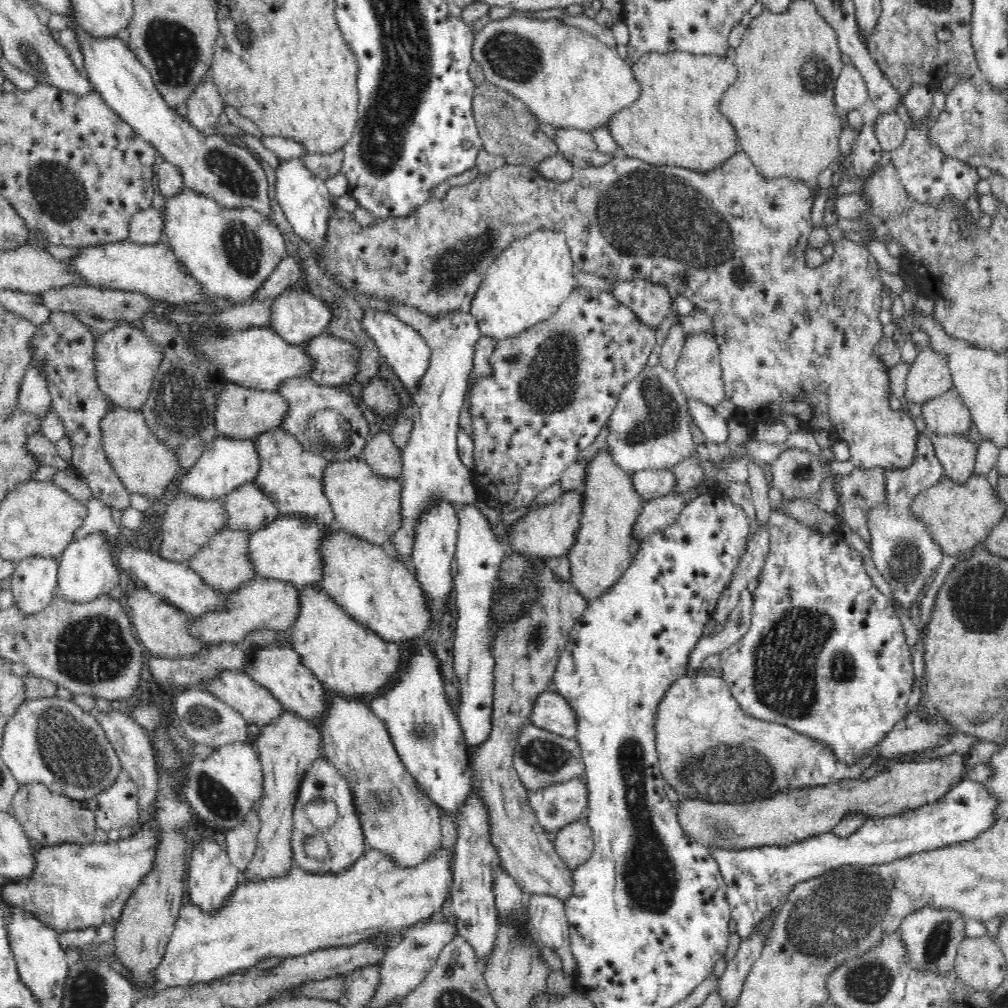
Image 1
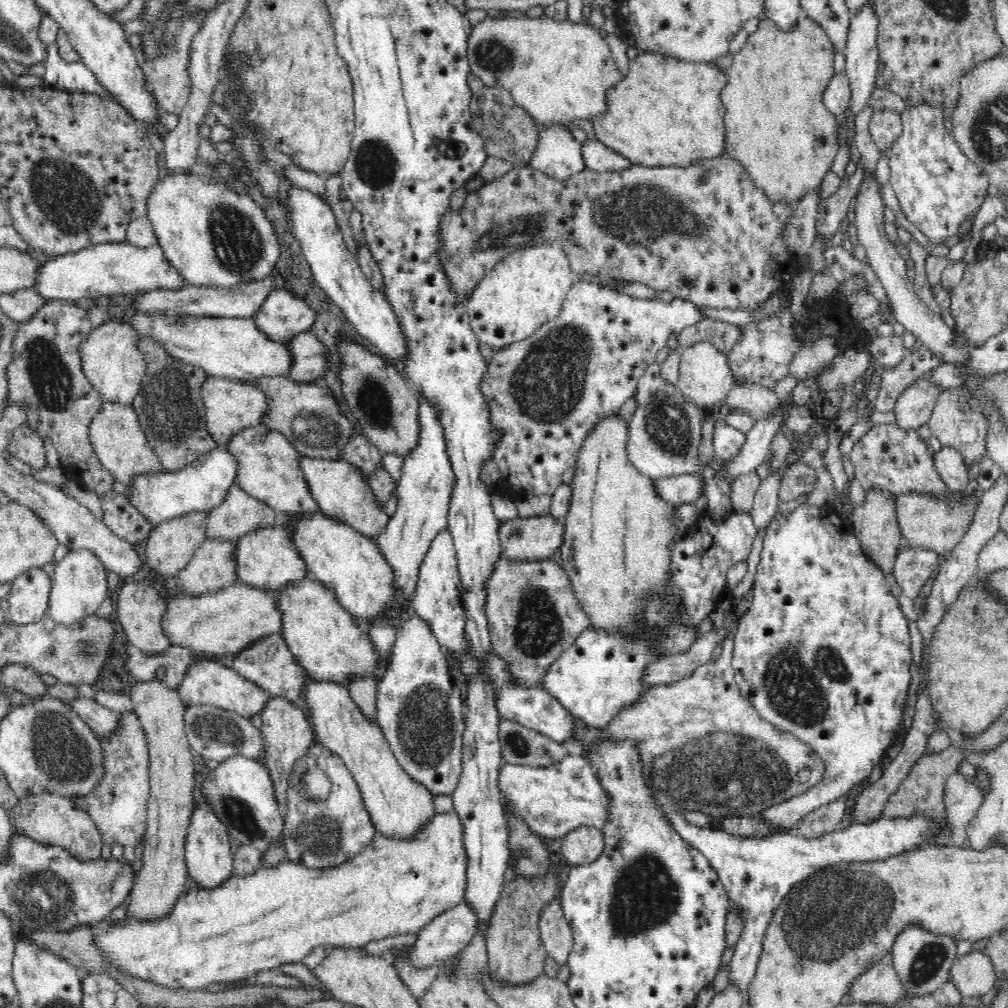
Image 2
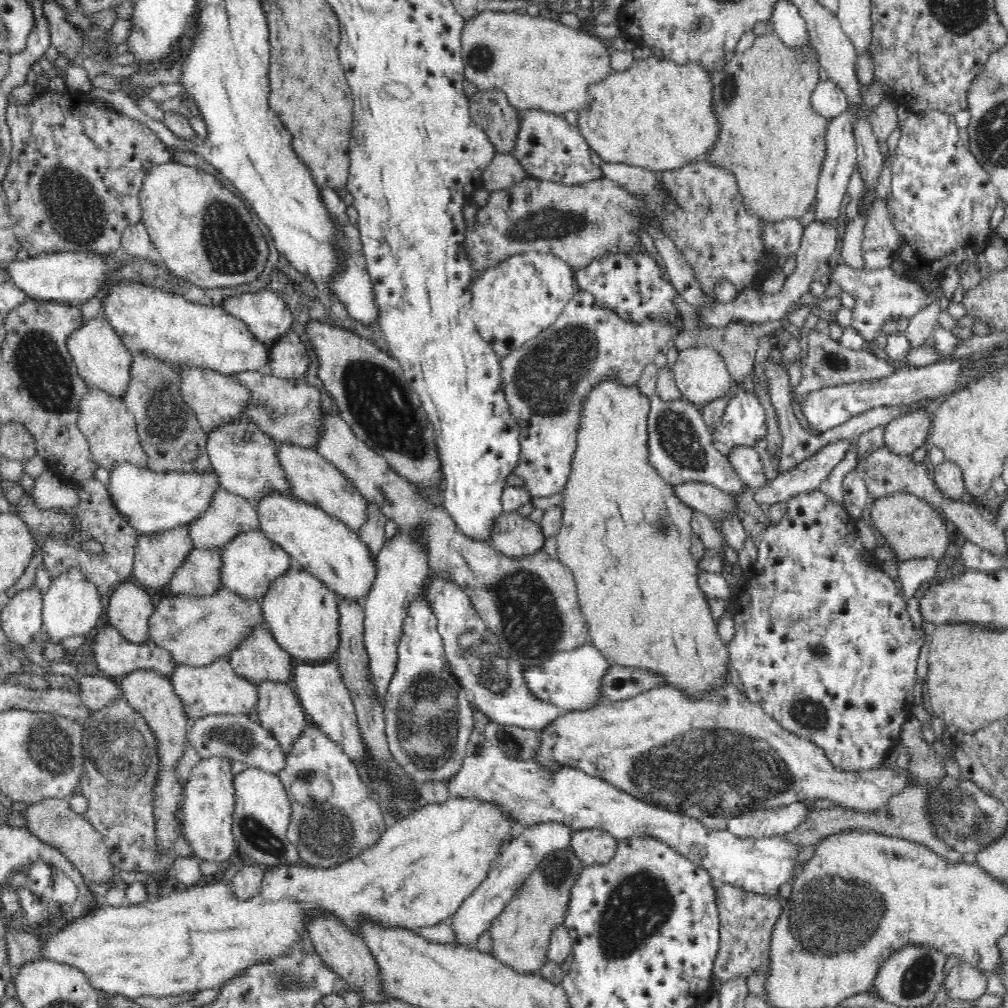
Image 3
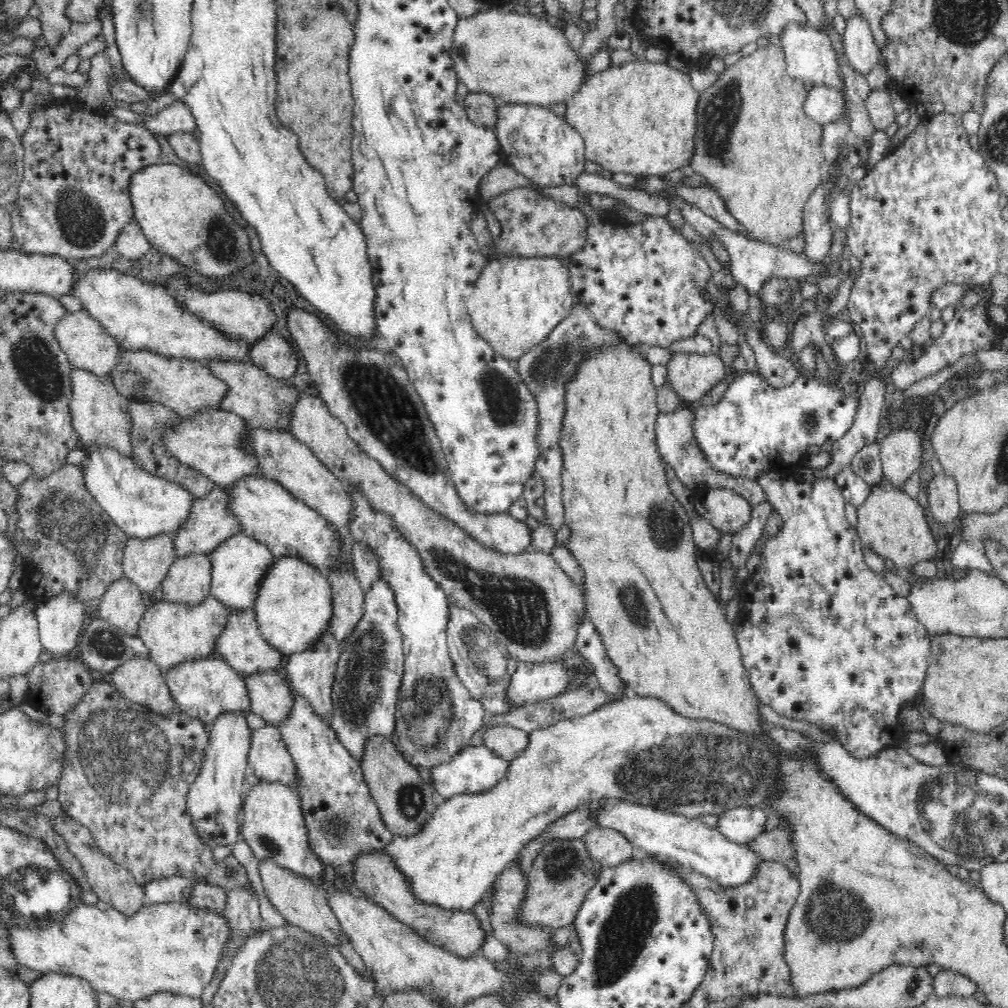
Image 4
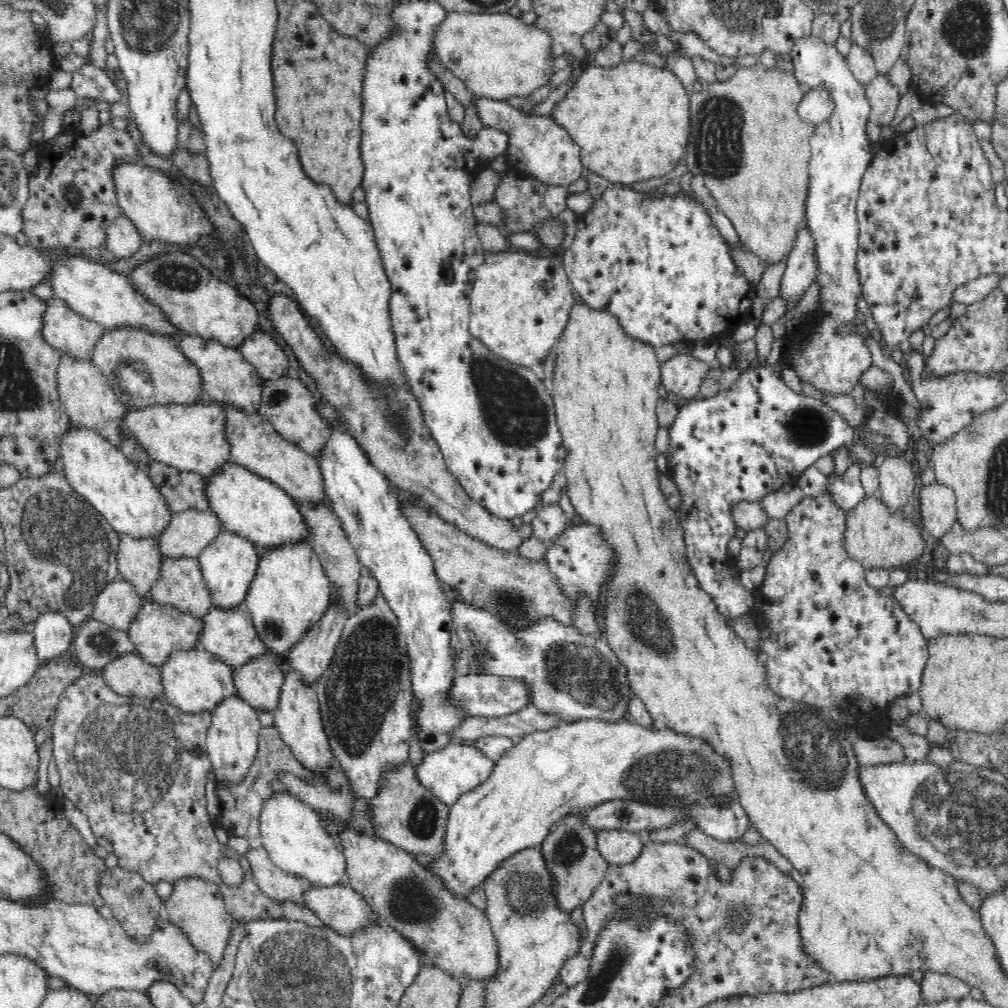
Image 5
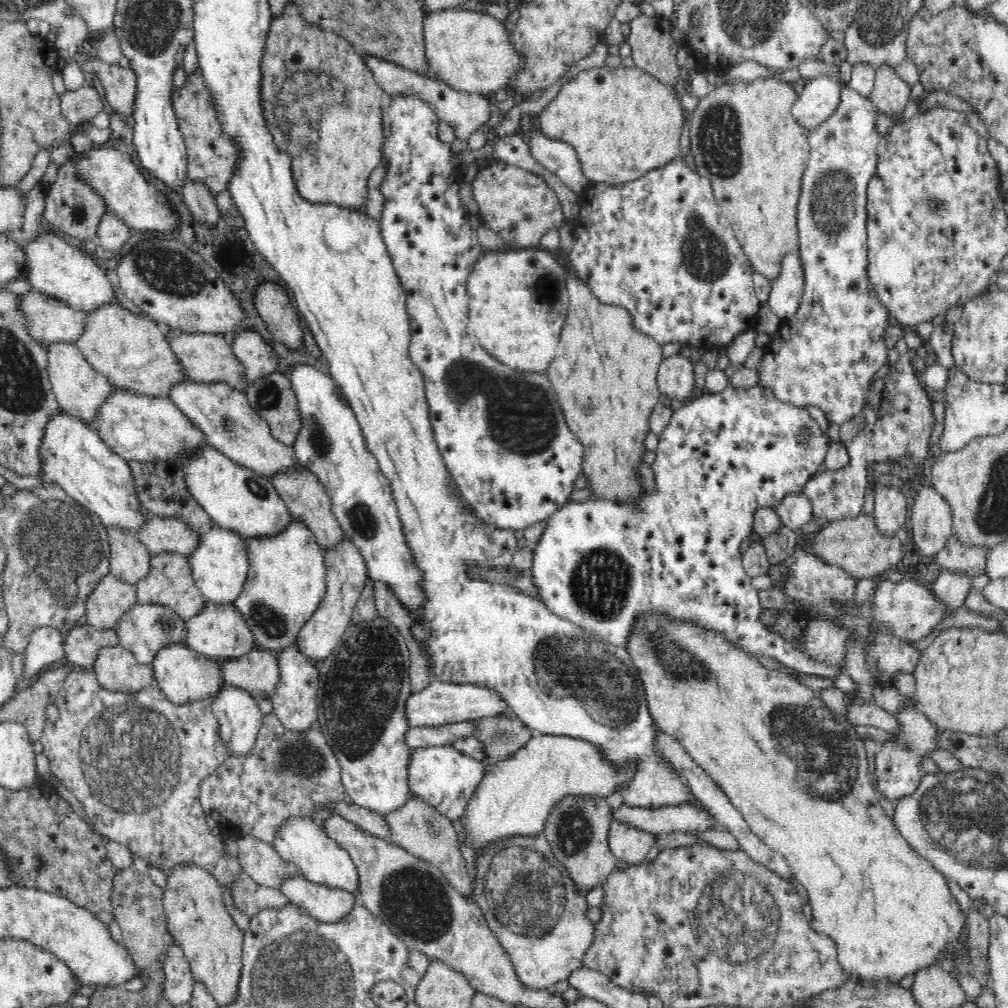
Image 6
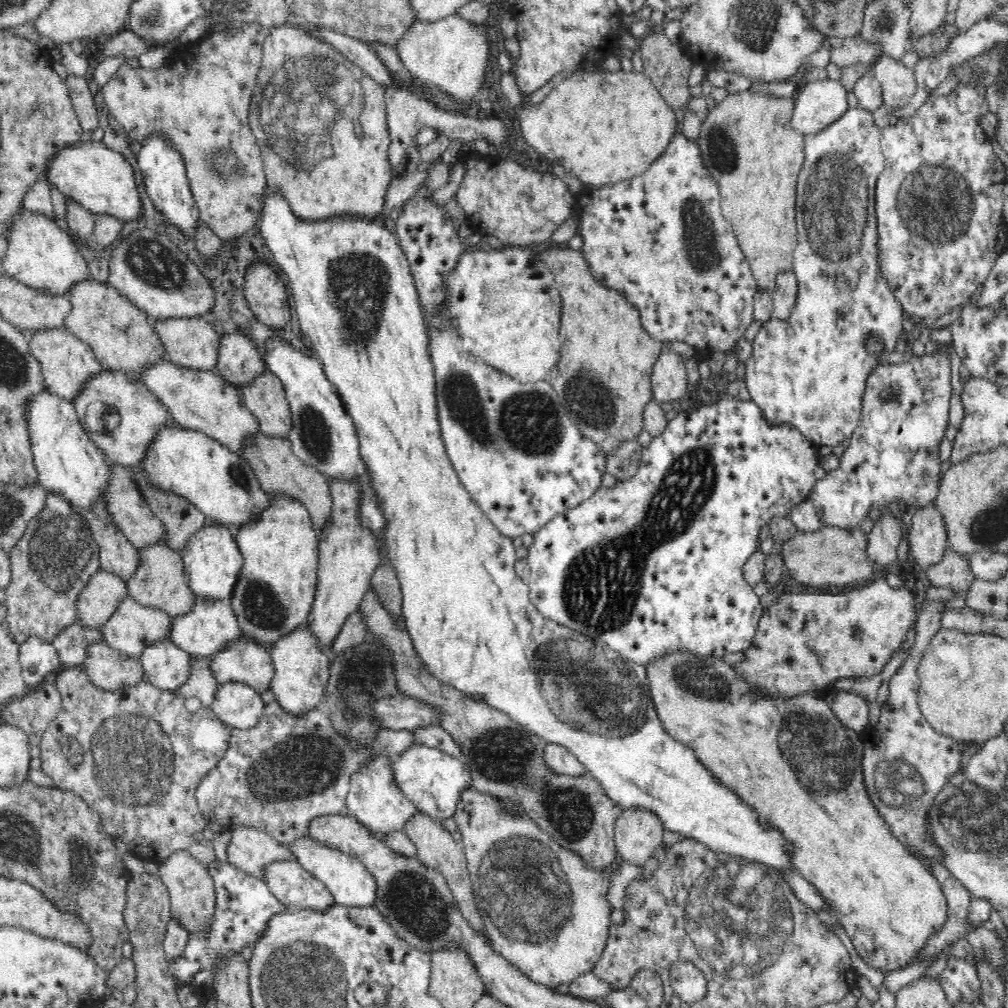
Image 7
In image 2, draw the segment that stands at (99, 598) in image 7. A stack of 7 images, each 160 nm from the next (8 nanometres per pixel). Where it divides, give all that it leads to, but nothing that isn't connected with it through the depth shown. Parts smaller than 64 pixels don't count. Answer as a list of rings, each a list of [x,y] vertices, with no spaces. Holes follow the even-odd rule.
[[[123,580],[116,606],[117,622],[130,644],[149,654],[162,654],[173,646],[162,627],[164,614],[168,610],[167,600],[160,596],[156,588],[151,588],[146,583]]]

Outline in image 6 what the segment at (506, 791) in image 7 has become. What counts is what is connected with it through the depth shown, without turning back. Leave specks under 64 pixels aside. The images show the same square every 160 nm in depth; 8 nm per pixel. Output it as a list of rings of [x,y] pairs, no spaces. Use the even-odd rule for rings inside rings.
[[[502,714],[496,718],[480,718],[480,730],[475,736],[486,743],[488,756],[484,761],[487,771],[496,761],[505,759],[513,750],[524,746],[524,743],[535,732],[520,719],[511,714]],[[569,796],[550,813],[543,831],[551,851],[566,869],[577,892],[587,894],[598,888],[615,870],[616,858],[608,846],[608,830],[612,820],[612,802],[606,799],[572,799]]]

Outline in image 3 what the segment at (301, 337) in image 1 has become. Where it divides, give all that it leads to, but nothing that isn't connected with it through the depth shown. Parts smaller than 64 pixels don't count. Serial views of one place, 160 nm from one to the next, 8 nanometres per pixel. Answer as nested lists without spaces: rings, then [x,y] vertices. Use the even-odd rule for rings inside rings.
[[[262,290],[256,294],[239,294],[223,300],[222,308],[242,320],[255,338],[267,346],[274,346],[292,332],[294,314],[280,292]]]

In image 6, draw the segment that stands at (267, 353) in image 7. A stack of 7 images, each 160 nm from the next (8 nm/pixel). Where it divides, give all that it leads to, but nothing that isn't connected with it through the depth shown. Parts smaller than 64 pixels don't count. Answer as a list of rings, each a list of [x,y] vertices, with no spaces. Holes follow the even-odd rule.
[[[296,366],[291,379],[293,390],[298,396],[298,407],[302,411],[304,426],[292,448],[306,470],[314,473],[321,482],[331,502],[346,540],[350,541],[360,554],[367,568],[367,576],[375,582],[383,582],[388,591],[396,597],[402,608],[409,612],[411,623],[409,634],[425,657],[427,677],[437,680],[434,661],[426,654],[432,629],[424,625],[427,592],[424,585],[424,571],[414,561],[412,549],[406,543],[402,519],[398,514],[396,501],[388,477],[382,473],[374,454],[368,449],[362,435],[360,423],[348,401],[338,391],[332,378],[320,373],[313,366]]]

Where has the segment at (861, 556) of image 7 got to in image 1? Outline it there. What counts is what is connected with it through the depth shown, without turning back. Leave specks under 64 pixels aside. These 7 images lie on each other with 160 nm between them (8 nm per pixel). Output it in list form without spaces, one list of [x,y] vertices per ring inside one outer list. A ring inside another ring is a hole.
[[[973,473],[965,483],[947,476],[934,486],[920,491],[912,502],[912,511],[922,517],[943,554],[956,556],[981,545],[990,536],[992,529],[1006,515],[1006,501],[1000,495],[998,487],[988,480],[988,476]]]

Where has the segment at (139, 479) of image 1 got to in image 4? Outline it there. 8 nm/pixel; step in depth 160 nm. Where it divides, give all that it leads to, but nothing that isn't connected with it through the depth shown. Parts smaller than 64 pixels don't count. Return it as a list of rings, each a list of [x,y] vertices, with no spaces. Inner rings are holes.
[[[73,368],[72,383],[74,398],[70,402],[72,426],[79,434],[81,445],[86,449],[100,449],[108,447],[118,453],[134,459],[135,453],[131,445],[132,417],[129,410],[128,397],[117,391],[117,387],[110,379],[100,379],[92,371]]]

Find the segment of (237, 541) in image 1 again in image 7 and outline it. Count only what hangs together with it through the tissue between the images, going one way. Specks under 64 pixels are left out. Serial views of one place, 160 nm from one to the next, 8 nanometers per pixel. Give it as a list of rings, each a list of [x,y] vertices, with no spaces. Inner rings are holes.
[[[154,544],[140,549],[140,566],[127,581],[129,598],[139,602],[142,606],[154,607],[170,616],[184,616],[192,612],[197,597],[188,586],[184,573],[184,565],[180,553],[168,545]]]

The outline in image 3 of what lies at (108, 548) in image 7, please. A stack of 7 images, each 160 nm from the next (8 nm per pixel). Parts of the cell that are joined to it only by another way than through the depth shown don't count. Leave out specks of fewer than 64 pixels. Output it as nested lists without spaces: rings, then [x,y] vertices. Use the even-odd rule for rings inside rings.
[[[188,524],[180,525],[164,532],[141,534],[138,542],[136,542],[132,573],[143,587],[156,592],[164,584],[168,584],[172,580],[176,570],[184,564],[184,560],[193,549],[193,545],[194,541],[192,541]]]

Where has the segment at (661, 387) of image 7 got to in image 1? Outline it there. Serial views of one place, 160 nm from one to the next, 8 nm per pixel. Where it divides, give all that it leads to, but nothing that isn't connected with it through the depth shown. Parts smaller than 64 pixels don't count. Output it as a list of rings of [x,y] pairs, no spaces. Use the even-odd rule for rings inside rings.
[[[700,332],[687,336],[680,360],[675,366],[674,377],[686,397],[699,400],[711,407],[715,407],[725,399],[719,345],[713,332]]]

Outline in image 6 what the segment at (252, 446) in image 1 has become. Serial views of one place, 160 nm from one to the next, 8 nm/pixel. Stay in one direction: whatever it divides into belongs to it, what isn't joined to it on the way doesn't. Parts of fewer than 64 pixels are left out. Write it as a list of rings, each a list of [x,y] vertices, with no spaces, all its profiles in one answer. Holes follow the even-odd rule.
[[[56,414],[48,426],[46,426],[46,436],[42,440],[43,446],[40,453],[43,458],[41,472],[42,483],[51,483],[52,481],[60,484],[62,489],[68,493],[68,496],[74,498],[88,510],[98,515],[105,527],[119,528],[120,530],[130,530],[138,533],[140,528],[146,524],[146,513],[142,511],[142,502],[138,495],[138,485],[136,485],[136,475],[130,467],[129,462],[112,451],[96,428],[86,425],[79,417],[64,414]]]

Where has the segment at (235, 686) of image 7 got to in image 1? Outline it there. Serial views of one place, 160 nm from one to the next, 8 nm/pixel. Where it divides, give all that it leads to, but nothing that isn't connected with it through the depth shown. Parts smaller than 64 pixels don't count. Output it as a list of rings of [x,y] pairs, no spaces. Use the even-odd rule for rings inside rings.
[[[214,838],[202,839],[196,845],[190,860],[188,898],[190,898],[189,902],[197,910],[202,914],[216,914],[216,912],[220,912],[228,904],[230,896],[234,894],[236,886],[241,882],[241,871],[230,863],[226,851],[222,850]]]

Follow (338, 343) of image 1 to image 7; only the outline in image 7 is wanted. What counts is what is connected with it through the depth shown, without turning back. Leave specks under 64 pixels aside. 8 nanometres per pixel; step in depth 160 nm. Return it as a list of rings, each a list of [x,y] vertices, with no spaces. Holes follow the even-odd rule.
[[[228,334],[221,338],[216,373],[228,383],[250,384],[266,371],[266,361],[255,340],[245,334]]]

